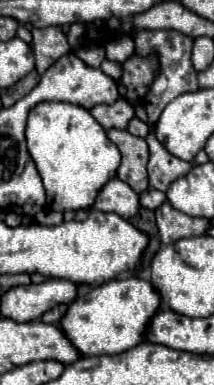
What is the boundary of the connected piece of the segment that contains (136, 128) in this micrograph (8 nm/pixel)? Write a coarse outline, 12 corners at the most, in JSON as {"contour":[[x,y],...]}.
{"contour":[[134,118],[128,132],[146,138],[150,126],[140,118]]}

